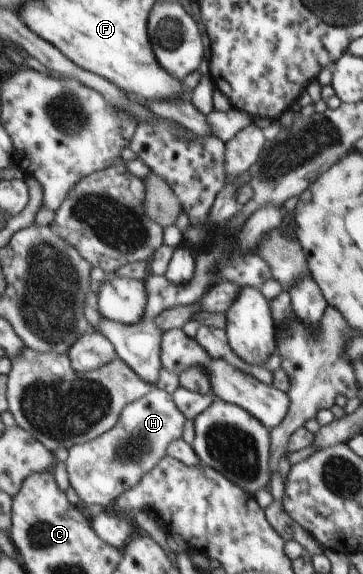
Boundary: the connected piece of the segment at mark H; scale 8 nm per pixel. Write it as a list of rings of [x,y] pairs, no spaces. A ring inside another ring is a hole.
[[[154,386],[146,396],[126,405],[118,422],[108,432],[97,436],[94,440],[74,445],[68,450],[65,464],[72,488],[84,504],[100,504],[108,511],[123,492],[139,485],[146,474],[168,456],[168,445],[182,437],[186,420],[184,414],[176,407],[172,395]]]

